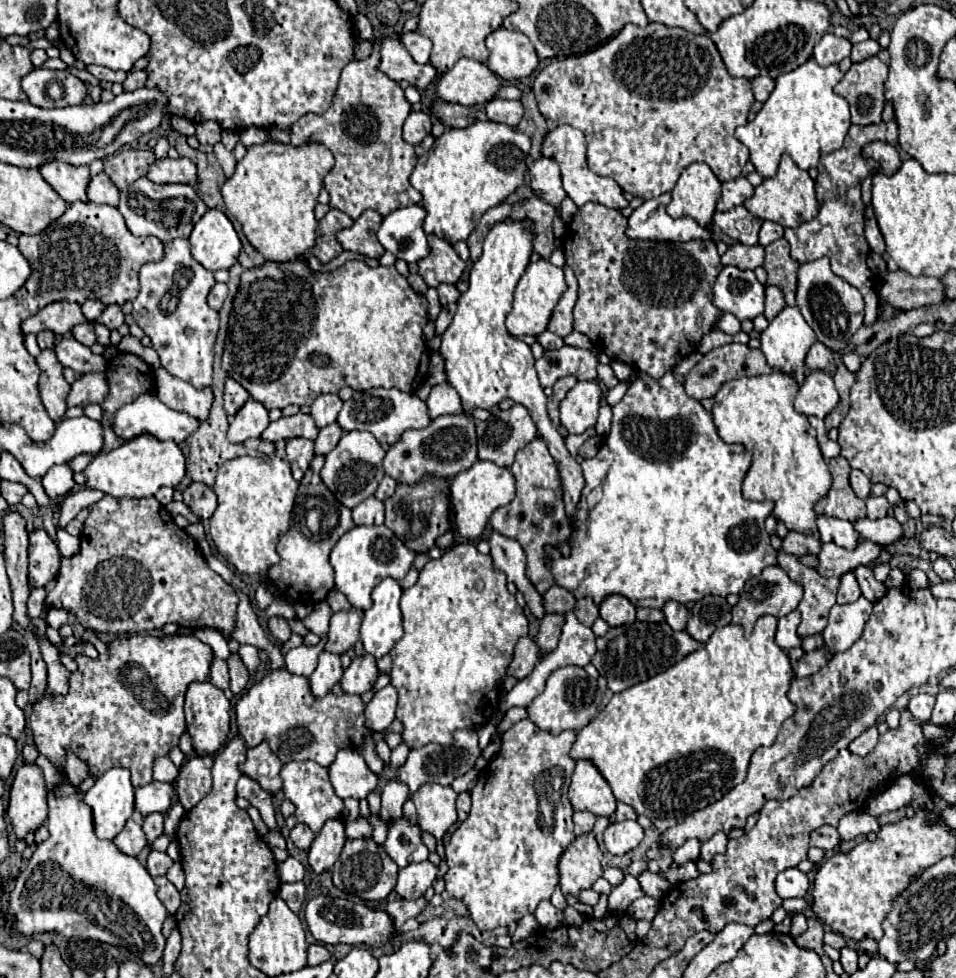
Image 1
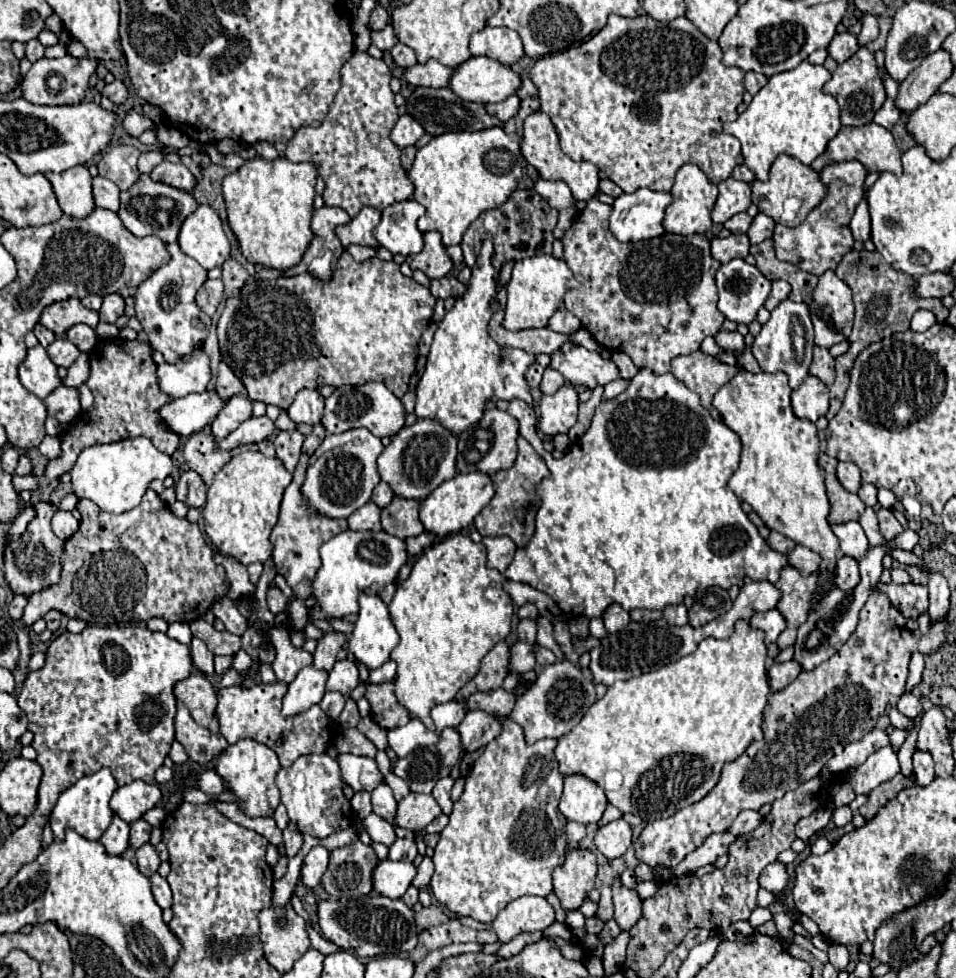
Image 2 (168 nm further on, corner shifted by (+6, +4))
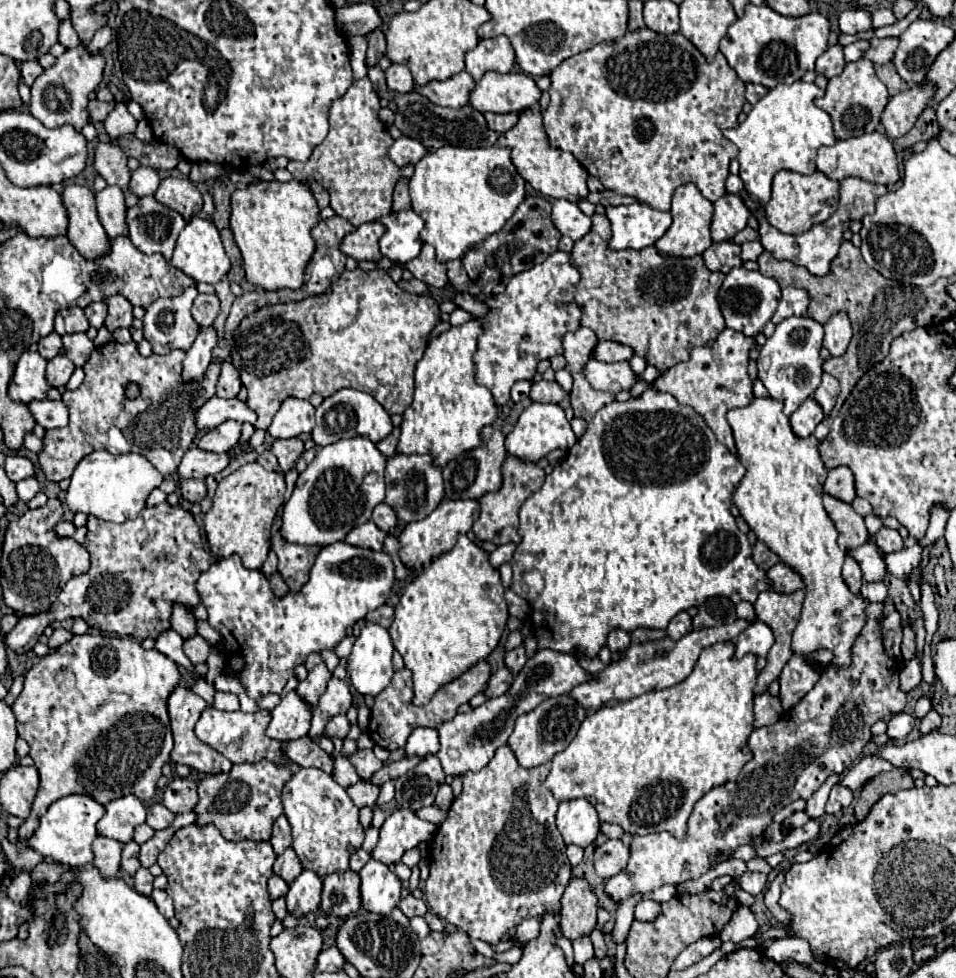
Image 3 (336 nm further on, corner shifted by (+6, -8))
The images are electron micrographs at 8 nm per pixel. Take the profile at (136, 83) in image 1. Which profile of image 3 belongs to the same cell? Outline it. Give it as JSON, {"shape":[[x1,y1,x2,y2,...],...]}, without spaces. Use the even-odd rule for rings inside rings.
{"shape":[[94,99,94,101,88,103,88,113,90,113,90,119,94,123,96,121,104,121,112,109,114,109,114,103,102,103,98,99]]}

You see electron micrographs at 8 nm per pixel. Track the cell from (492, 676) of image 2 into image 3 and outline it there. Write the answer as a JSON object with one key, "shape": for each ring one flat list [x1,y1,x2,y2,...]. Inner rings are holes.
{"shape":[[480,661,474,667,470,667,466,673,462,673,460,677,456,677,454,681,442,685,436,691,436,695,432,697,430,703,426,703,426,705,414,705,412,703,412,699,414,699,412,673,406,667,402,667,400,671,394,673,392,683,376,697,376,703,374,703,372,715,370,715,368,735,382,749,388,749,388,751,402,749,406,745,412,729,416,729,416,727,438,727,440,723,450,721,456,715,456,709,462,703,468,703,476,693,484,691,488,679,490,679,490,665,486,661]]}

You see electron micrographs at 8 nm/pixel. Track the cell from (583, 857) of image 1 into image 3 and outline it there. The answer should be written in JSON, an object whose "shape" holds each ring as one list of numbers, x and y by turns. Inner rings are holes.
{"shape":[[572,879,562,897,562,935,570,941,592,933,596,923,598,899,590,891,586,879]]}

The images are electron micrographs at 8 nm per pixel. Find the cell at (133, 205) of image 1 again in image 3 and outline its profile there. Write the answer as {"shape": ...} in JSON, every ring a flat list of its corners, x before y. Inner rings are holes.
{"shape":[[154,195,142,197,138,205,130,207,126,221,130,227,130,241,142,253,160,253,166,261,170,261,178,233,186,225,182,215,158,203]]}

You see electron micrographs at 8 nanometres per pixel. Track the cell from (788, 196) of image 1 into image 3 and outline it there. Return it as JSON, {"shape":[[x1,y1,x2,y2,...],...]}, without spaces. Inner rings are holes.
{"shape":[[778,171,772,183,772,199,764,205,770,225,782,233,798,235,816,223,824,223,834,213,834,207,838,207,838,187,838,181,828,179,820,171,814,171,814,175,808,177,794,171]]}

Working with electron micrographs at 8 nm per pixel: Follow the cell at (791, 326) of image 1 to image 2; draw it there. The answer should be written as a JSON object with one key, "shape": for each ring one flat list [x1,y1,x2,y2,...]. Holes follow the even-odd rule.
{"shape":[[784,299,772,313,762,331,754,337,752,353,766,373,784,371,790,377,790,387,798,389,804,377,808,375,808,365,812,363,812,349,814,349,814,329,808,317,808,307,804,303,794,303]]}

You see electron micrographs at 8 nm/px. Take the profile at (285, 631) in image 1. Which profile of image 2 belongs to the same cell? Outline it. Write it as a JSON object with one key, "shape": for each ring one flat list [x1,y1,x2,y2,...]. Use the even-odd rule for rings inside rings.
{"shape":[[278,587,268,589,268,609,270,609,274,615,280,613,280,611,284,611,284,609,286,609,286,603,288,603,288,599,286,599,286,595,284,595]]}

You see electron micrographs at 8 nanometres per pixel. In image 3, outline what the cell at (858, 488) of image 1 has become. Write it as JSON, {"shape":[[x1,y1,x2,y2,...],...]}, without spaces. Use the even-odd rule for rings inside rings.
{"shape":[[836,467,828,471,828,477,824,481,824,493,832,495,844,503,852,503,856,497,854,489,854,477,848,467]]}

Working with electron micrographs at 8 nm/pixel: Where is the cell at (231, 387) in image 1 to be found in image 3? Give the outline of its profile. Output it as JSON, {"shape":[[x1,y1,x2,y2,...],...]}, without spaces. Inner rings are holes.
{"shape":[[224,361,220,379,216,385,216,395,224,397,224,399,232,399,238,395,240,387,242,387,242,381,238,379,238,371,234,371,234,365,230,361]]}

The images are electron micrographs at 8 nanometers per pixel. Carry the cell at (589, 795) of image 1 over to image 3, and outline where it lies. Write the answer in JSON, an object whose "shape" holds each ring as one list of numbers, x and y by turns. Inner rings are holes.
{"shape":[[574,799,574,801,562,801,558,805,558,813,556,813,556,827,564,839,566,845,574,843,578,847,588,847,598,831,600,831,600,819,598,819,598,813,594,811,594,807,586,801,586,799]]}

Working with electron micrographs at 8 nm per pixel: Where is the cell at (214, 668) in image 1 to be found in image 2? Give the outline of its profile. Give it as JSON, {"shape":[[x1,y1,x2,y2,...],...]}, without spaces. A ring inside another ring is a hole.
{"shape":[[192,639,192,659,194,659,194,665,198,667,198,671,202,671,204,675,214,675,214,655,208,651,206,643,202,639]]}

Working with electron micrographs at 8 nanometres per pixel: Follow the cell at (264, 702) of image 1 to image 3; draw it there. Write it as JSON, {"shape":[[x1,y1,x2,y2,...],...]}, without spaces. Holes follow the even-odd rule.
{"shape":[[206,707,194,727,194,733,202,743,210,745,232,763,256,763,260,759,270,759,276,763,292,765,282,753,282,741,274,741,266,737,268,723,270,723,270,713,262,709,256,713,244,713,244,711,226,713,226,711,216,711,214,707]]}

